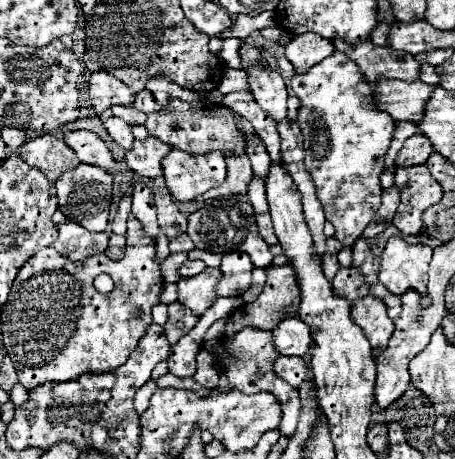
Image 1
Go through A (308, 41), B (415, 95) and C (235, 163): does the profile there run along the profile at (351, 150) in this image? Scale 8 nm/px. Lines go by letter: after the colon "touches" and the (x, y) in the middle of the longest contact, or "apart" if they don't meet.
A: touches (314, 64)
B: touches (378, 106)
C: apart

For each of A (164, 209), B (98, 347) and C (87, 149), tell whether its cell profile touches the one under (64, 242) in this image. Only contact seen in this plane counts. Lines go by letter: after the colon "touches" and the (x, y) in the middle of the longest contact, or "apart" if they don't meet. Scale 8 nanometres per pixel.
A: apart
B: touches (71, 259)
C: apart

